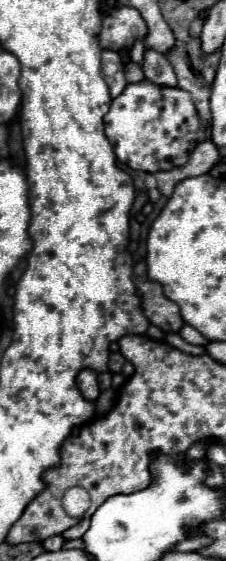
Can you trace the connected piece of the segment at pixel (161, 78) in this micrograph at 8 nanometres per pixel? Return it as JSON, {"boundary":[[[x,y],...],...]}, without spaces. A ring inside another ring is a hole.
{"boundary":[[[146,48],[142,70],[144,70],[144,76],[154,84],[176,86],[176,74],[172,72],[172,66],[168,64],[168,58],[162,52]]]}

